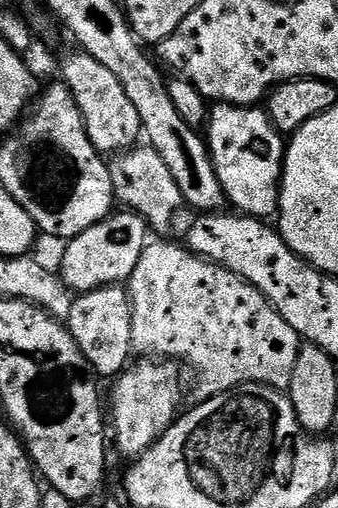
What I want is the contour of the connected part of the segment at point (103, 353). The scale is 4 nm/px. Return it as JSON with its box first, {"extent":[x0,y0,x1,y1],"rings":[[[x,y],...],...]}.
{"extent":[65,285,133,380],"rings":[[[122,285],[103,286],[100,290],[78,295],[65,325],[73,336],[77,348],[81,348],[85,360],[95,369],[100,379],[106,380],[111,377],[114,379],[128,369],[132,361],[130,358],[133,358],[131,348],[133,324],[131,296]]]}

